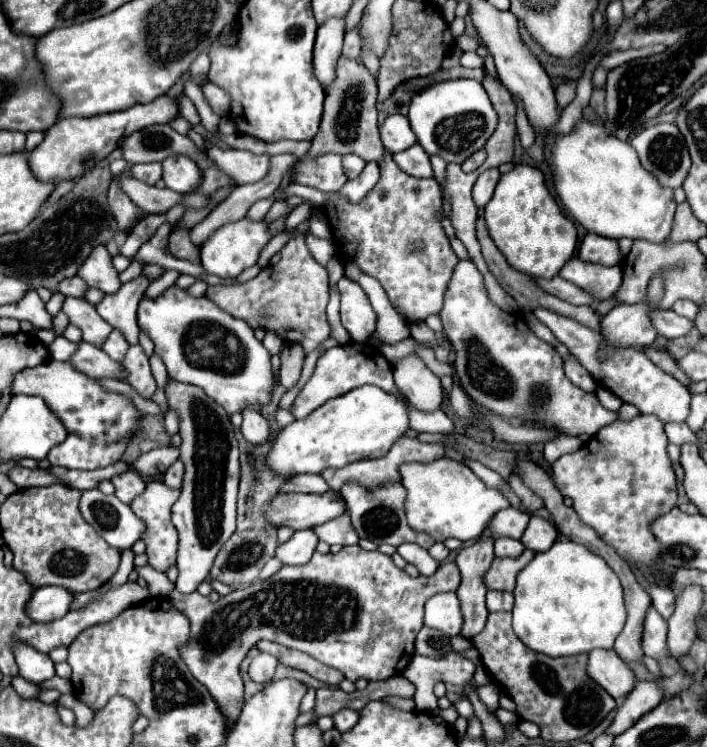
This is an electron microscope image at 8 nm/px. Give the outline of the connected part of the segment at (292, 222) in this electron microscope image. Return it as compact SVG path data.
M308 204L296 206L296 208L288 214L288 218L286 218L286 228L296 228L298 224L306 222L310 214L312 214L312 212L310 212L310 206L308 206Z

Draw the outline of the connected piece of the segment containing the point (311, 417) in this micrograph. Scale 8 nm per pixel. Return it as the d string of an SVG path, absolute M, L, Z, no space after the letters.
M360 386L352 392L332 398L302 420L282 428L264 456L264 466L274 474L292 478L298 474L320 474L326 468L342 468L360 460L376 460L408 430L406 402L380 390L378 386Z

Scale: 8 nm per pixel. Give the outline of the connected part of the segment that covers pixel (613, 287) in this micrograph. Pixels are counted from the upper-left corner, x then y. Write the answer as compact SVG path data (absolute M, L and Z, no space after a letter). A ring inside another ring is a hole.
M576 258L564 264L564 268L560 270L560 276L576 284L578 288L582 288L586 294L590 294L598 302L614 296L622 286L620 266L604 268L600 264L584 264L582 260L576 260Z

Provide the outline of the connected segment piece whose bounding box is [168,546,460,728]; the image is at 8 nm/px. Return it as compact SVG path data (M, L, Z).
M344 546L338 554L314 552L308 564L282 566L282 570L272 578L260 580L242 590L234 590L228 596L222 596L218 602L210 602L198 592L180 594L176 590L172 590L168 598L190 620L190 640L188 644L180 646L180 658L184 660L192 676L208 686L214 700L228 716L228 728L232 728L244 702L244 686L238 668L246 654L260 640L278 642L282 646L306 652L326 666L340 670L348 680L386 680L404 672L404 668L414 658L414 640L418 630L424 626L422 616L426 600L438 592L456 590L458 584L460 572L454 562L440 564L434 576L412 578L402 568L398 568L390 556L378 550L366 552L360 546Z

